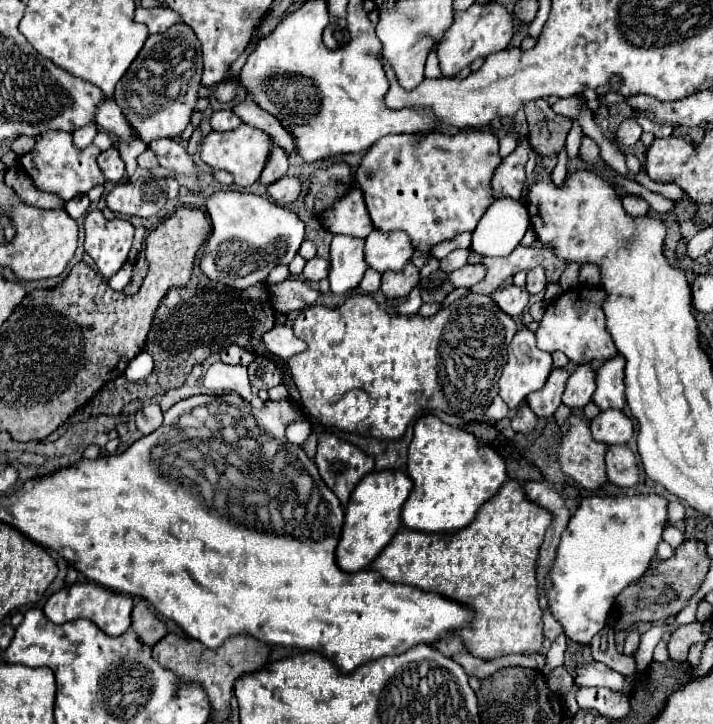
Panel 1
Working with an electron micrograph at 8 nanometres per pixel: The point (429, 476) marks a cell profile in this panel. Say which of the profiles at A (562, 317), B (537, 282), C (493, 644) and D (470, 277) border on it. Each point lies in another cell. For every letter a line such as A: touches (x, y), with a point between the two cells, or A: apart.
A: apart
B: apart
C: touches (460, 529)
D: apart

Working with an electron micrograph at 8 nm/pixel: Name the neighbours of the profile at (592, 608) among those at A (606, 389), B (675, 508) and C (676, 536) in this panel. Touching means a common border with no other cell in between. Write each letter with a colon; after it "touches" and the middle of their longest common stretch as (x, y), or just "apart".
A: apart
B: touches (667, 513)
C: touches (662, 531)

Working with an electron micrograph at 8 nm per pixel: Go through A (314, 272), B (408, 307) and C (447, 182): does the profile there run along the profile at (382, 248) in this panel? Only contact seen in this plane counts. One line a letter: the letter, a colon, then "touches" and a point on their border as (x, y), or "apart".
A: apart
B: apart
C: touches (398, 229)

